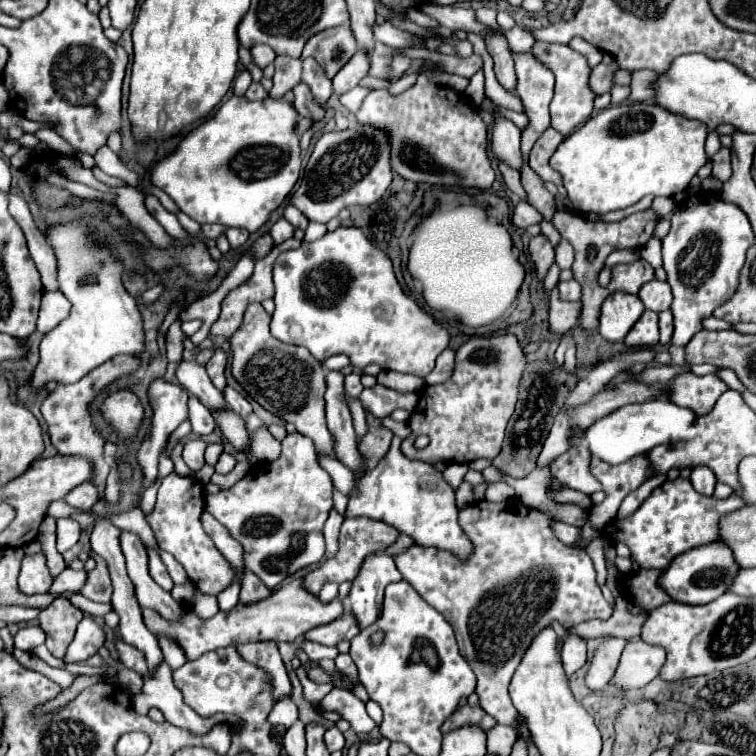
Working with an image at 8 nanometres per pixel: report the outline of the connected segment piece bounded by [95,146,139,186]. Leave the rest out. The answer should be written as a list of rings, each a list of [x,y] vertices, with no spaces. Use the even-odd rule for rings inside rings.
[[[103,146],[103,148],[95,154],[95,162],[97,162],[97,168],[101,168],[105,174],[109,174],[109,176],[117,176],[117,178],[125,180],[127,184],[139,186],[139,176],[137,176],[135,172],[127,170],[107,146]]]

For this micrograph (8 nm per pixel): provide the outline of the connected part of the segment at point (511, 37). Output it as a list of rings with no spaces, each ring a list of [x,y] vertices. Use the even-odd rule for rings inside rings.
[[[515,25],[512,29],[504,31],[503,33],[510,48],[517,53],[531,50],[536,42],[534,35],[519,25]]]

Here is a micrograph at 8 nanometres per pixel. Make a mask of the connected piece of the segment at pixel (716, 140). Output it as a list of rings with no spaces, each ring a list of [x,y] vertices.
[[[712,131],[708,134],[705,142],[705,151],[707,156],[711,159],[721,148],[719,134]]]

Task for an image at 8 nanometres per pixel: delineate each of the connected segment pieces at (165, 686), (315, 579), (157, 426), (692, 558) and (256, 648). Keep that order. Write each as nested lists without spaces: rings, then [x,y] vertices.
[[[165,662],[155,670],[155,676],[151,680],[145,680],[143,694],[137,694],[133,698],[133,708],[139,714],[147,714],[151,706],[159,708],[165,720],[171,722],[173,726],[179,726],[199,736],[207,734],[207,730],[211,730],[211,726],[215,726],[218,722],[237,720],[223,713],[215,714],[211,718],[201,718],[199,714],[195,714],[195,710],[191,710],[183,702],[181,692],[175,688],[171,680],[171,668]]]
[[[347,518],[341,526],[341,534],[339,534],[339,554],[333,558],[333,560],[325,560],[323,566],[319,570],[315,570],[313,574],[307,574],[305,580],[303,580],[303,588],[311,590],[311,594],[317,594],[321,592],[321,588],[327,584],[327,582],[335,582],[335,584],[341,584],[341,582],[353,582],[357,572],[359,572],[359,566],[363,562],[363,558],[371,552],[377,552],[377,550],[385,550],[385,546],[391,546],[397,538],[399,538],[399,530],[393,530],[393,526],[385,526],[383,522],[379,520],[373,520],[373,518]]]
[[[157,380],[149,388],[153,424],[137,454],[147,482],[153,482],[157,478],[157,458],[165,440],[187,418],[187,400],[189,394],[181,386],[169,384],[165,380]]]
[[[711,542],[707,546],[699,546],[685,554],[679,554],[679,558],[673,558],[671,566],[667,566],[667,570],[663,570],[659,576],[659,588],[675,602],[691,606],[707,604],[727,592],[737,570],[739,566],[735,566],[731,550],[721,542]]]
[[[275,642],[243,644],[243,646],[237,646],[237,650],[247,662],[253,662],[255,666],[263,666],[267,670],[267,674],[273,678],[273,696],[275,696],[275,700],[283,700],[283,698],[289,696],[289,692],[291,692],[289,678],[287,678],[285,664],[279,656],[279,650],[277,650]]]

